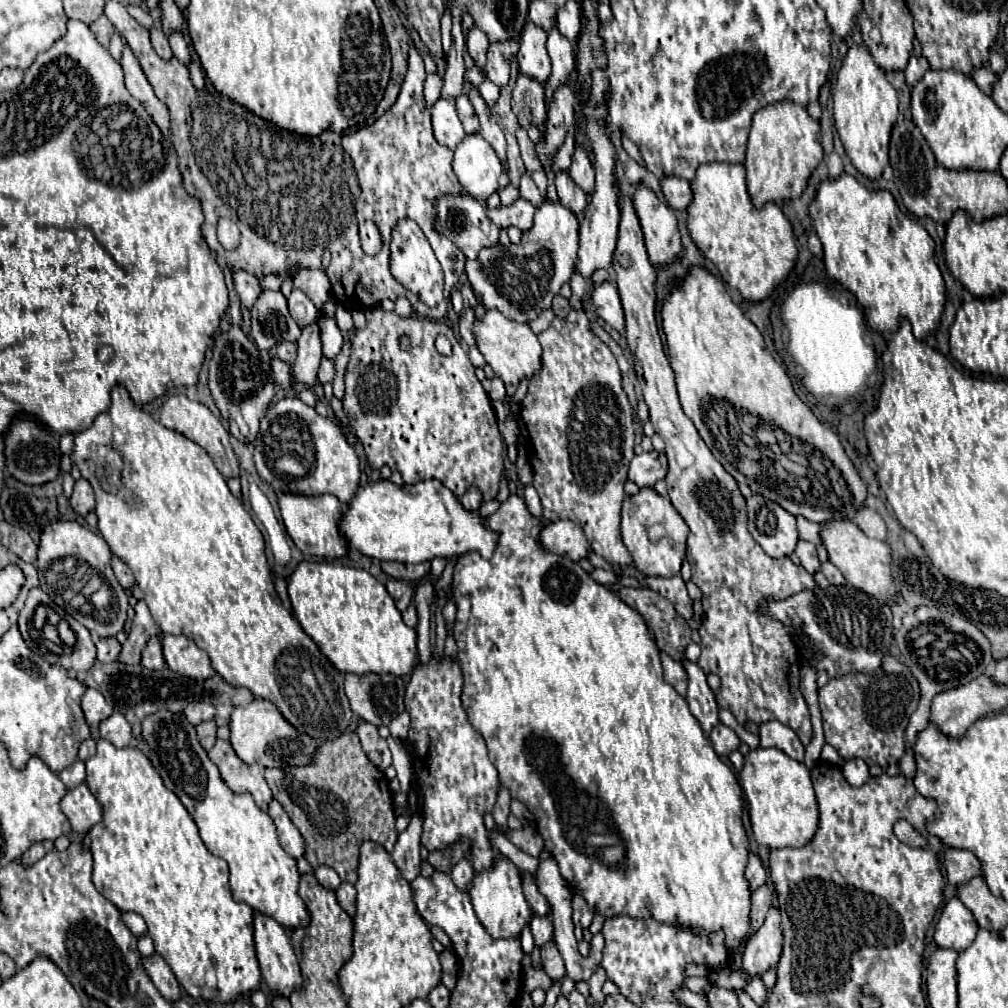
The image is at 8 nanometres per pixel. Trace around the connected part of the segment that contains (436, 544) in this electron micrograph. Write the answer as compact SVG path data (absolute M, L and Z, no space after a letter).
M437 479L419 481L415 485L377 481L359 487L341 519L341 533L349 541L351 551L359 551L381 561L401 563L423 563L435 557L453 559L467 551L479 551L481 557L491 559L499 539L499 533L485 525L479 511L465 509L461 501Z

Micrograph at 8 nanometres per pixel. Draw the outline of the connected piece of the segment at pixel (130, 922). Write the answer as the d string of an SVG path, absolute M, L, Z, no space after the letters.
M123 911L121 913L121 917L123 917L123 921L125 921L125 925L131 929L131 933L133 935L143 935L143 933L147 933L147 925L145 925L145 921L143 921L143 917L141 915L137 915L137 913L133 913L133 911Z

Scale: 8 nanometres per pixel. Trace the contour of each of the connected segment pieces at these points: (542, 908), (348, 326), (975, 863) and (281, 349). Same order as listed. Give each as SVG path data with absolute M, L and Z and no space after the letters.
M525 875L523 877L523 891L525 891L525 899L527 899L529 907L533 909L533 913L539 915L539 917L547 917L549 915L549 903L539 893L539 889L535 885L535 879L531 875Z
M339 305L339 307L337 307L337 315L335 315L335 319L337 319L337 325L339 325L339 329L341 329L343 333L349 333L349 331L353 329L351 311L349 311L349 309L345 309L343 305Z
M947 849L945 869L947 869L947 881L955 887L967 883L973 877L983 875L981 861L971 851L963 849Z
M279 341L275 343L275 355L281 359L281 361L287 361L287 363L293 363L295 355L297 355L297 349L295 349L295 343L291 341Z

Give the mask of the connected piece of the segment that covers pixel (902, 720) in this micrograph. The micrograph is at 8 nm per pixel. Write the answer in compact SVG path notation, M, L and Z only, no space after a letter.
M887 655L883 659L881 669L877 673L865 675L865 673L849 673L843 677L837 677L829 681L825 687L819 689L819 707L823 715L823 731L825 741L837 749L841 759L865 759L867 765L881 765L883 769L889 763L897 763L903 757L905 747L905 729L909 723L909 717L917 709L919 703L919 683L911 675L909 667L897 661L893 655Z

